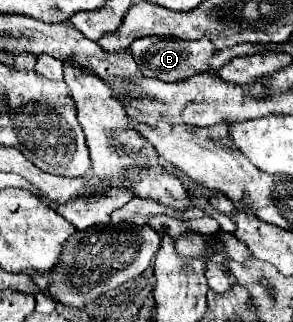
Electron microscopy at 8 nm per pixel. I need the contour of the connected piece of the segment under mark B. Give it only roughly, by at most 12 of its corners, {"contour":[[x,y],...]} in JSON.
{"contour":[[146,36],[130,50],[144,76],[180,82],[236,56],[270,50],[242,42],[216,50],[208,38]]}

